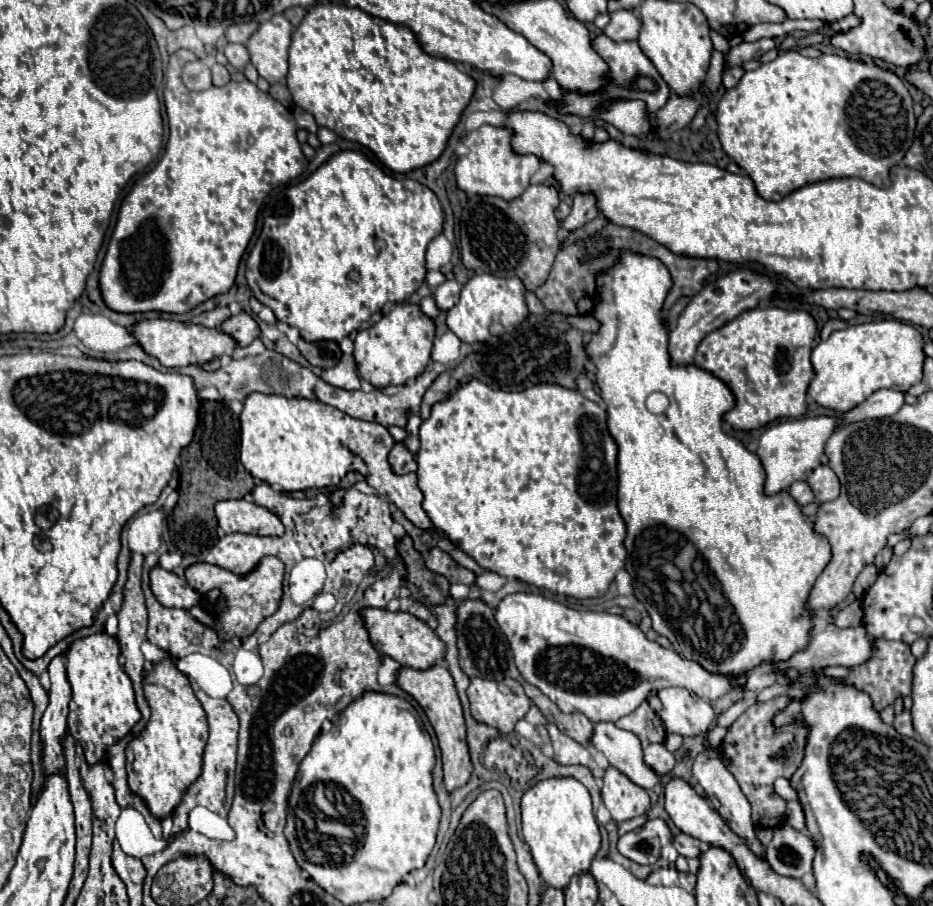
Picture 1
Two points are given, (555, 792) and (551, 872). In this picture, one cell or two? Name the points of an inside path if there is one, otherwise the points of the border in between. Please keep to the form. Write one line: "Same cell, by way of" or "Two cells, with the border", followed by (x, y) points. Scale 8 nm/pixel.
Same cell, by way of (554, 827), (542, 852)

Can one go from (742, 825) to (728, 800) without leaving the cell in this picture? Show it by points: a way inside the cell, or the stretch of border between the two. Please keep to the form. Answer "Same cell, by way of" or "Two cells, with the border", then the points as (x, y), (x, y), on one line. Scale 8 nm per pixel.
Same cell, by way of (736, 812)

